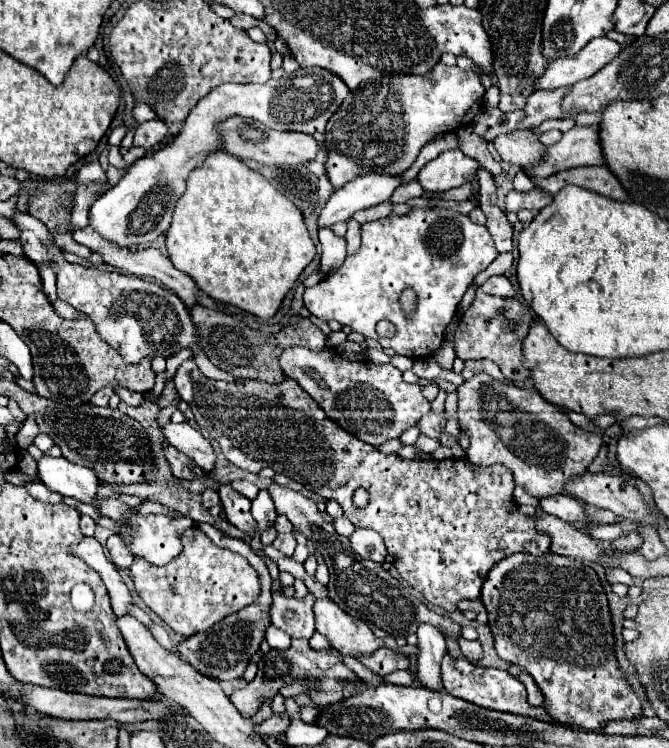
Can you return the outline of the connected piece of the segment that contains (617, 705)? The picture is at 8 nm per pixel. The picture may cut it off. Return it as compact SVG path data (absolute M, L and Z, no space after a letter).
M553 552L543 556L513 554L491 568L481 590L481 600L489 614L489 628L495 638L497 654L533 676L545 694L543 708L553 716L553 720L593 732L601 730L603 724L611 720L641 716L641 702L625 682L615 660L609 602L591 566L581 560L567 560Z

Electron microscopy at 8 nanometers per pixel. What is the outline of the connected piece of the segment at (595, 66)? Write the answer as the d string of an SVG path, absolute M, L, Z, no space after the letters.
M593 38L579 54L569 58L559 58L545 68L545 74L537 78L537 90L553 90L561 86L571 86L577 80L589 78L609 64L621 52L621 44L615 40Z

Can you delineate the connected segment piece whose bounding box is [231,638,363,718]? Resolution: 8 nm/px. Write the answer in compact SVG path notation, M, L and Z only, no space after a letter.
M293 638L291 640L291 646L287 650L269 650L267 654L261 656L261 660L257 662L257 676L253 682L247 684L247 688L241 688L241 690L235 690L233 696L231 696L231 702L235 704L235 708L245 716L245 718L251 718L259 704L267 698L273 698L277 694L279 688L287 686L287 684L293 684L293 682L303 682L303 684L309 684L307 688L307 696L317 704L317 706L331 706L331 704L337 704L345 698L345 688L351 688L355 692L361 692L363 690L363 684L361 680L357 678L355 672L351 672L341 656L333 650L313 650L309 646L309 642L305 638Z

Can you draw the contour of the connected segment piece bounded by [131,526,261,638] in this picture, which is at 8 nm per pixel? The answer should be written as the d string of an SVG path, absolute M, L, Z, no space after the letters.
M197 526L181 536L183 552L165 566L135 560L131 566L133 584L141 600L177 634L189 638L249 606L261 592L257 572L239 554L215 546Z

